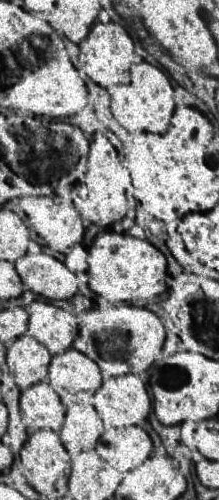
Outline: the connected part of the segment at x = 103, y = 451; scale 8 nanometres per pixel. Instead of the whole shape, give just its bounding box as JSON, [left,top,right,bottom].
[95,427,153,469]

